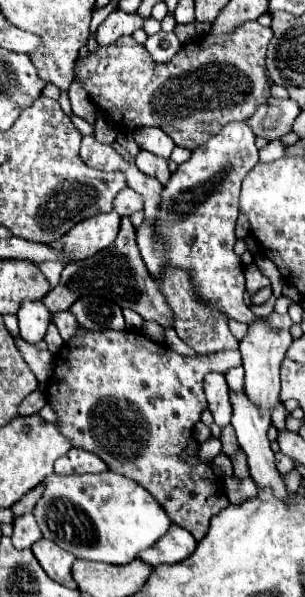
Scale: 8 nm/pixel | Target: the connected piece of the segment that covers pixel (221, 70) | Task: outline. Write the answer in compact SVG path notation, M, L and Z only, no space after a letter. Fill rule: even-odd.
M248 21L228 37L204 35L192 43L186 43L170 63L160 65L152 61L144 45L138 45L132 37L120 37L116 45L110 45L108 49L98 47L98 51L90 53L86 59L82 59L82 63L78 61L74 73L78 79L82 79L82 85L92 101L112 123L120 127L124 123L130 129L144 125L160 127L168 137L174 139L178 147L194 151L204 145L204 141L214 137L224 125L250 119L254 111L268 99L268 91L272 87L272 79L266 71L266 51L270 39L272 31L268 27L262 27L258 21Z

